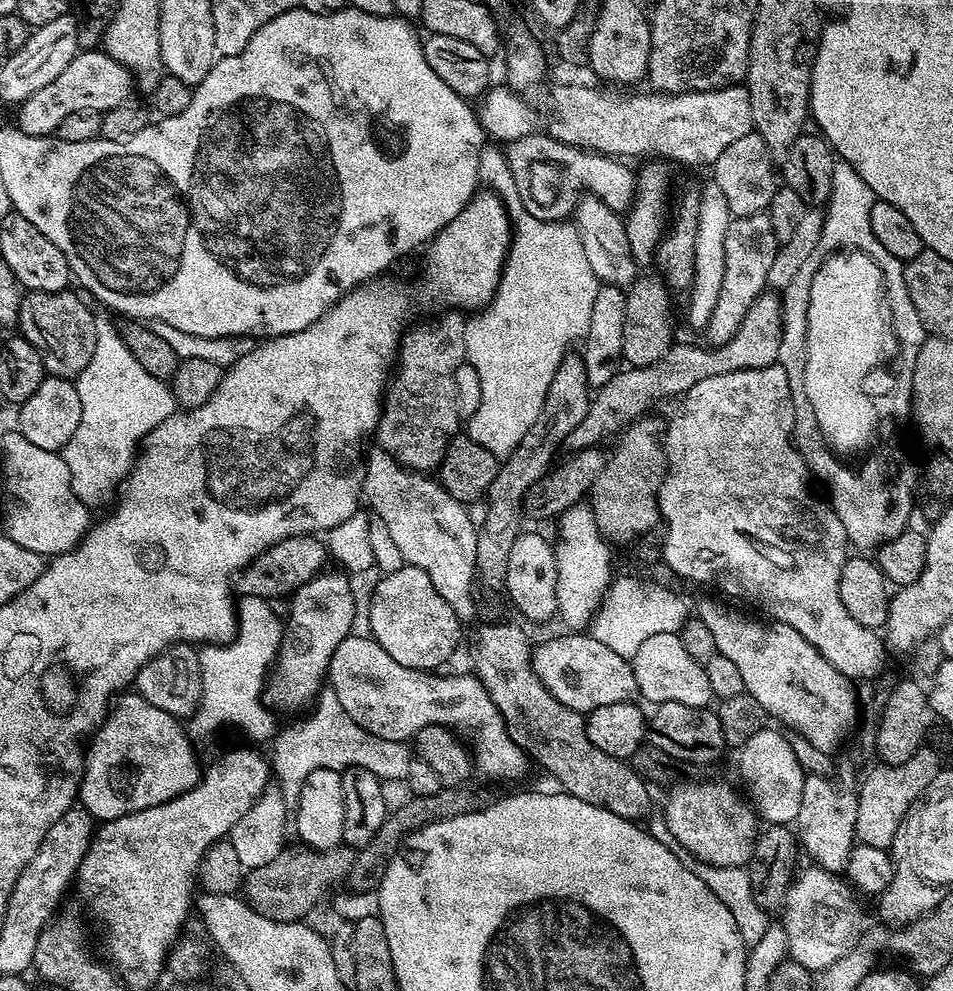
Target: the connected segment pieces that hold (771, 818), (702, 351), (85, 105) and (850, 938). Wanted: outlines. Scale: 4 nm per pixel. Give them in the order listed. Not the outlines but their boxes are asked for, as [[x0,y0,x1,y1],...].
[[738,728,806,825],[600,290,785,411],[15,50,134,136],[782,866,861,974]]

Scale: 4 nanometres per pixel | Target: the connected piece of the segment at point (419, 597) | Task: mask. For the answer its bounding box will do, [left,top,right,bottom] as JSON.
[368,566,460,670]

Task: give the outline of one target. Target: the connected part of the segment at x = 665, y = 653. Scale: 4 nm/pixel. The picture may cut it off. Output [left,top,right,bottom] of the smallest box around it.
[630,633,714,708]

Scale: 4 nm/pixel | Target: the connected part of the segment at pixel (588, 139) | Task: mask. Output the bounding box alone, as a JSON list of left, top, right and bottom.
[549,84,754,166]

